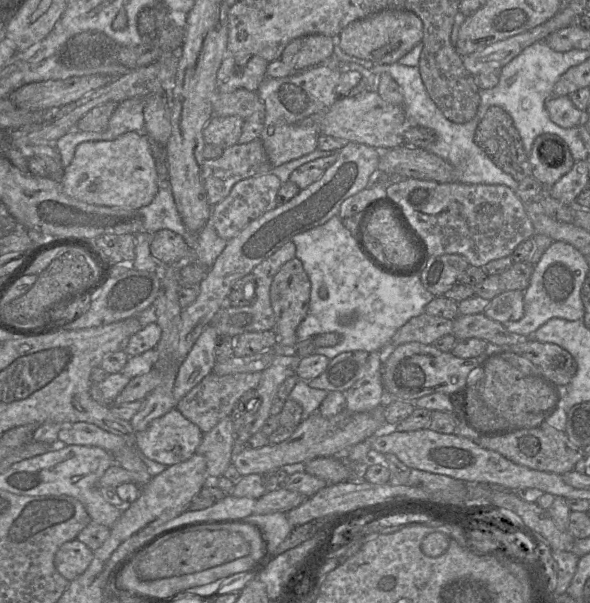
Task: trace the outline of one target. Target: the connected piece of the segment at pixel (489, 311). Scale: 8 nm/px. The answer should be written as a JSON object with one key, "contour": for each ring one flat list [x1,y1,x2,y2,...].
{"contour":[[503,291,490,300,484,314,502,324,517,321,524,315,524,291]]}

